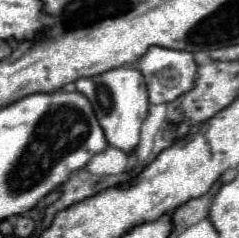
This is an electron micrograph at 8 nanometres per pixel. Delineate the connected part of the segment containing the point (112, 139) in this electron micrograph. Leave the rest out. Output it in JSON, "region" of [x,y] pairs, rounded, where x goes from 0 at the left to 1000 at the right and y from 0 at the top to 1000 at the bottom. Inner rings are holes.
{"region":[[[506,277],[506,286],[448,294],[431,311],[381,319],[381,328],[331,328],[314,353],[322,353],[322,378],[381,420],[448,597],[531,647],[556,639],[582,597],[582,538],[623,454],[615,370],[607,370],[607,336],[590,303],[565,277]]]}

